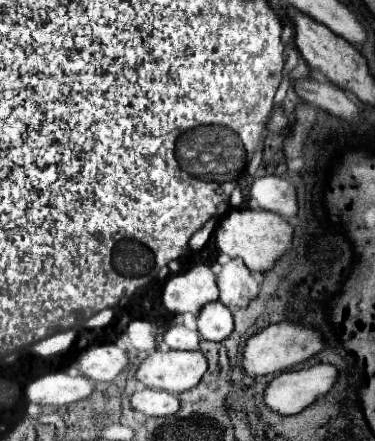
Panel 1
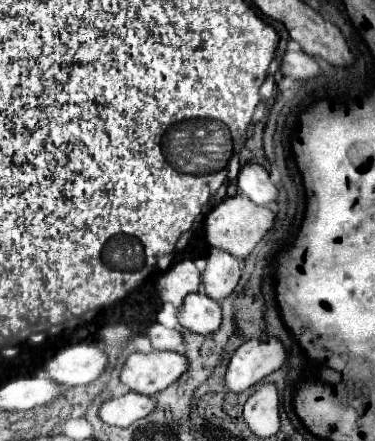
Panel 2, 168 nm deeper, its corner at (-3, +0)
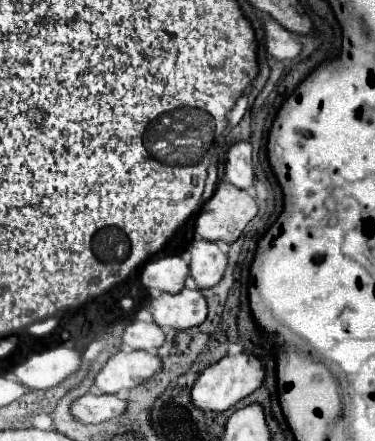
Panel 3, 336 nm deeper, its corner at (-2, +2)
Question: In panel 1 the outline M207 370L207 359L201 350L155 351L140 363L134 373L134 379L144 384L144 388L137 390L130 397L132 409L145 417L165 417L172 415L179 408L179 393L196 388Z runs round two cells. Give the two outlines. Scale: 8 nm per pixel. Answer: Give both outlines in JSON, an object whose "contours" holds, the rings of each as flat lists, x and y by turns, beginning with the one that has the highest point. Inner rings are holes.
{"contours":[[[165,349,150,353,136,369,134,379,143,383,145,388,168,391,168,394,178,396,179,393,196,388,196,384,200,382,206,370,207,359,204,358,204,354,201,354,201,350,171,351]],[[142,388,130,397,132,409,145,417,165,417,179,408,179,399,168,391]]]}

